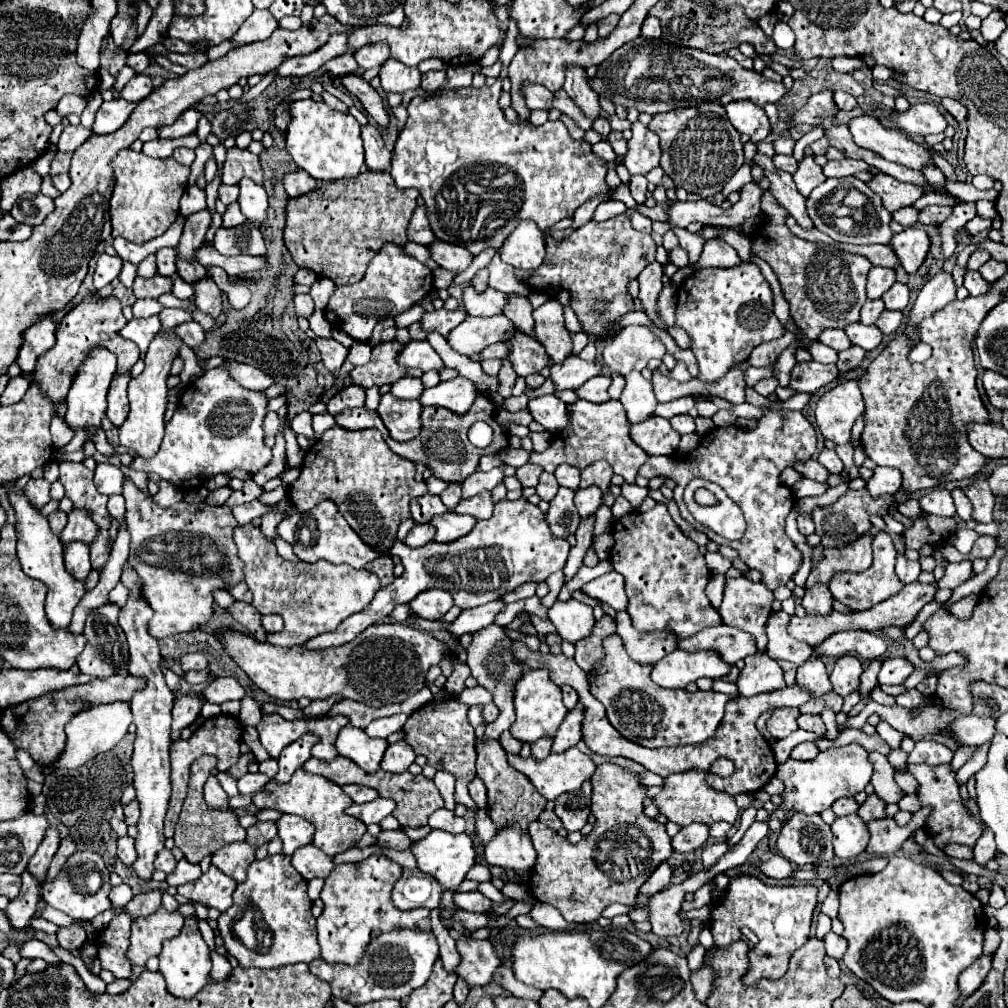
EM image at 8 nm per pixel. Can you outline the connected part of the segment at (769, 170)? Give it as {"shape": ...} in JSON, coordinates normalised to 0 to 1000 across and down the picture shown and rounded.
{"shape":[[[749,154],[747,160],[757,167],[759,175],[764,179],[764,192],[790,216],[796,226],[808,226],[800,212],[800,196],[790,188],[786,174],[768,166],[764,156]]]}

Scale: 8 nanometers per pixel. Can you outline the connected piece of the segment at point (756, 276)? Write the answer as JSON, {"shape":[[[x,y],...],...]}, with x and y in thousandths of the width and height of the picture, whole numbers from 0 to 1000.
{"shape":[[[748,260],[728,266],[694,266],[673,284],[671,321],[687,335],[696,377],[714,377],[726,361],[742,357],[752,341],[778,333],[766,304],[766,288]]]}

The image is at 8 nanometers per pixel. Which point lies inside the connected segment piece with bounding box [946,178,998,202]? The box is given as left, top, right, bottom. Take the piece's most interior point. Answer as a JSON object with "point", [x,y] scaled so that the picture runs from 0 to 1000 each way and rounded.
{"point":[959,190]}

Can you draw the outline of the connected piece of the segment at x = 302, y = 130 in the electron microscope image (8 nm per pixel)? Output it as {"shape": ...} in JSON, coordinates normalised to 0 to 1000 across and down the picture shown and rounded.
{"shape":[[[310,97],[294,99],[286,107],[288,121],[282,131],[284,149],[296,167],[304,169],[313,179],[349,177],[361,169],[361,147],[357,137],[357,123],[345,111],[335,111],[323,101],[312,101]]]}

